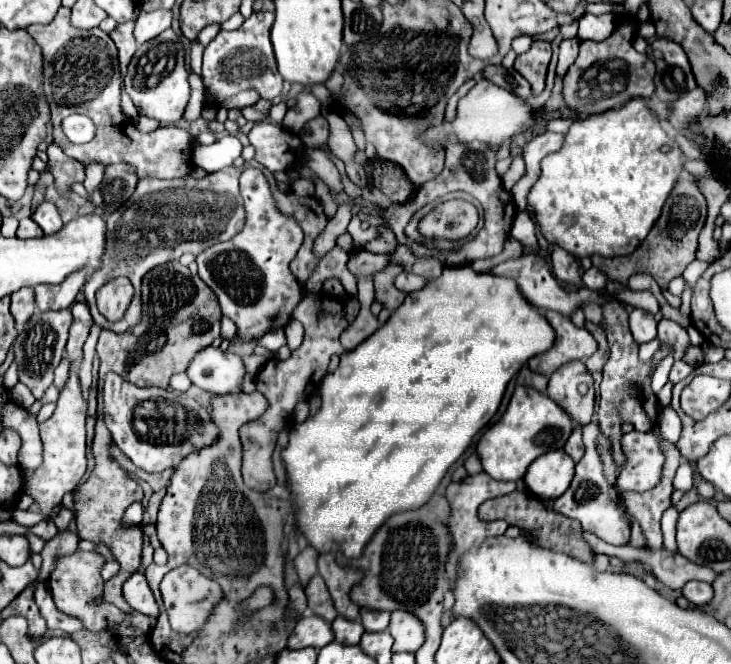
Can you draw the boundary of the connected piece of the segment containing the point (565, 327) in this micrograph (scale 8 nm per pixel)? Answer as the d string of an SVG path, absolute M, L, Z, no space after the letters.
M545 311L545 319L555 329L555 343L541 355L529 359L529 369L549 377L559 365L565 365L573 359L587 359L597 349L597 341L585 327L577 327L571 323L569 317Z

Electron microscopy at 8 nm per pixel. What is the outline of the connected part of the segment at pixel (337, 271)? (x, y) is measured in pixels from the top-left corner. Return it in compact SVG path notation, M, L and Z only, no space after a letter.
M335 245L321 261L319 265L315 267L315 271L311 273L311 277L307 279L305 283L305 289L307 291L313 291L313 293L319 293L321 289L321 283L325 281L325 277L337 277L345 291L349 295L355 295L357 293L357 287L355 287L355 275L347 269L347 261L349 261L349 255L339 247Z

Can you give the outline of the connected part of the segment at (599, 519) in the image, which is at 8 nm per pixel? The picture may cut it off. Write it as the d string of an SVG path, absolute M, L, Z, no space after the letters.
M597 423L583 425L585 455L575 467L575 477L573 477L569 489L561 497L555 499L553 509L569 519L577 519L585 531L595 533L603 541L607 541L611 545L625 545L629 541L631 529L629 529L629 523L625 521L619 505L613 499L613 487L603 477L603 465L601 465L601 457L597 451L597 437L599 437Z

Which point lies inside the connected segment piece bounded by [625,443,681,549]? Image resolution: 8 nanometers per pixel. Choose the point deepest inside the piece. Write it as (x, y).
(647, 509)

